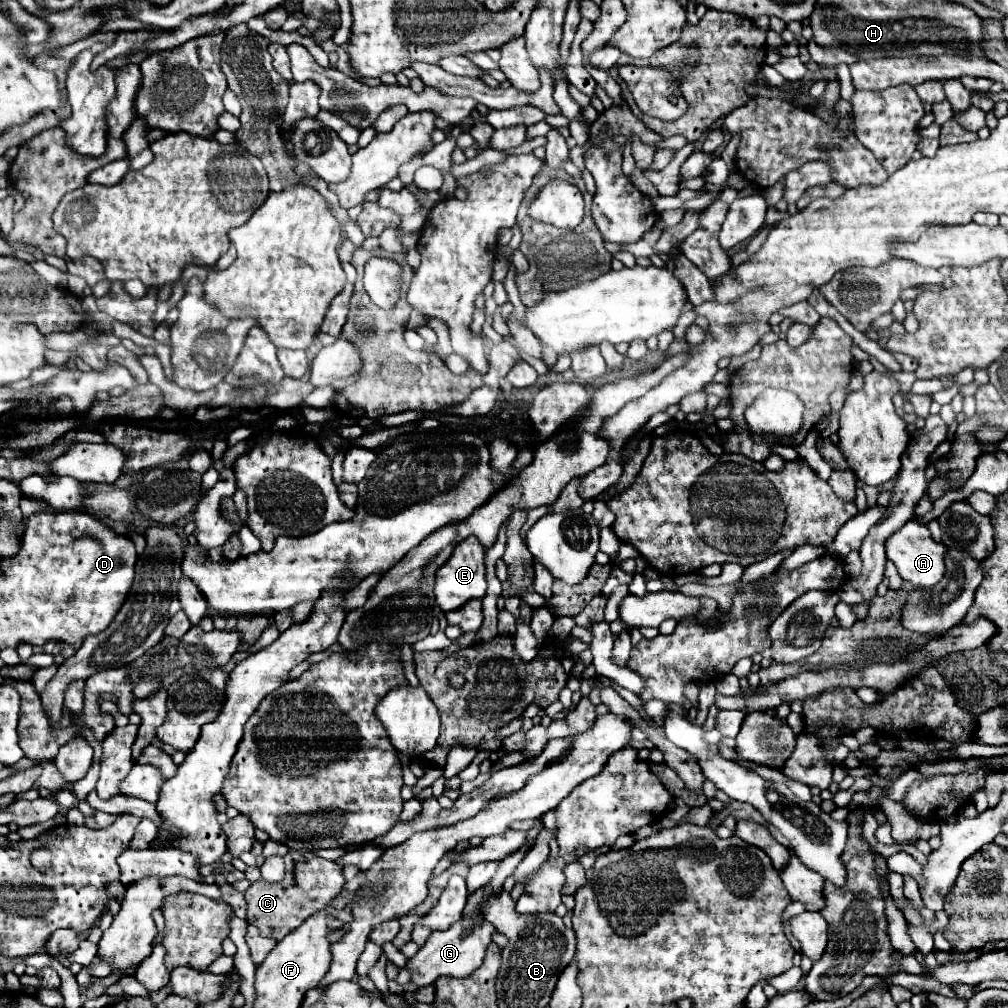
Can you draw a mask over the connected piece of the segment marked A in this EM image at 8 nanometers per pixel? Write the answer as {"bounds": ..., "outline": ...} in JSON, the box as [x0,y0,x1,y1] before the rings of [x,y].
{"bounds":[887,519,947,587],"outline":[[[915,519],[907,521],[899,531],[895,531],[887,541],[887,557],[897,565],[901,579],[909,581],[915,587],[933,587],[945,577],[945,555],[947,547],[931,537],[931,531],[925,525],[919,525]]]}

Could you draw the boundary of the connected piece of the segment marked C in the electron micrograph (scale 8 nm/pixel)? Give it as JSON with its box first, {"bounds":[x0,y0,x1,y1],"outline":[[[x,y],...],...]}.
{"bounds":[245,851,345,941],"outline":[[[289,851],[283,859],[287,873],[281,883],[267,883],[265,879],[259,879],[245,891],[247,923],[255,925],[263,937],[273,937],[275,941],[283,939],[283,935],[299,927],[303,919],[315,915],[315,911],[331,903],[331,899],[337,897],[345,885],[343,867],[339,867],[335,861],[321,859],[311,851]]]}

